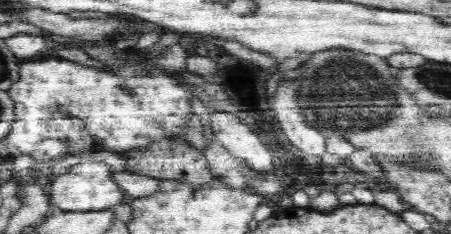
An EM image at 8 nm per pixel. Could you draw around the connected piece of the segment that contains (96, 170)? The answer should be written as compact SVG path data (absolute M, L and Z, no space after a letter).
M84 160L64 174L52 178L50 204L65 212L102 211L115 207L124 199L125 191L115 183L106 163Z

